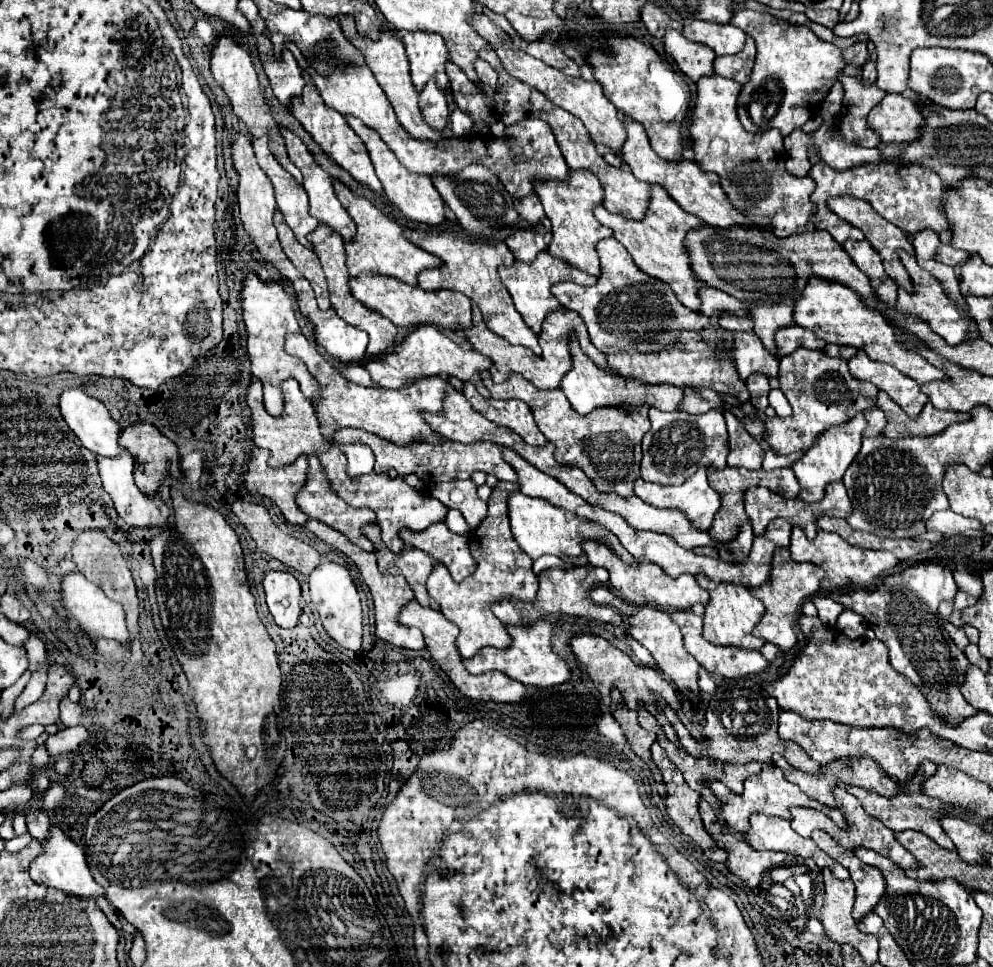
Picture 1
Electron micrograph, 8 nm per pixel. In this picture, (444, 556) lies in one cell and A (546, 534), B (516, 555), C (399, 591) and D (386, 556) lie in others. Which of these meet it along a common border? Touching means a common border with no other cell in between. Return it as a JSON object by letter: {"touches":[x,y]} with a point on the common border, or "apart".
{"A":"apart","B":{"touches":[465,577]},"C":"apart","D":{"touches":[422,551]}}

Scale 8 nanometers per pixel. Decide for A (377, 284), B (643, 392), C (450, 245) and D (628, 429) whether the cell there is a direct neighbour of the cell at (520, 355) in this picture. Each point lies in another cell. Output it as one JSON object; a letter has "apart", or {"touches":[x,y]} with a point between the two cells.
{"A":{"touches":[471,319]},"B":{"touches":[588,355]},"C":{"touches":[508,340]},"D":{"touches":[524,377]}}

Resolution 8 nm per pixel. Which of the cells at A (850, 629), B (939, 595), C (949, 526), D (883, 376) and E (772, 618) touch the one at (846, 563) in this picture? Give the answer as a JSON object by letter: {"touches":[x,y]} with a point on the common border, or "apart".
{"A":"apart","B":{"touches":[861,588]},"C":"apart","D":"apart","E":{"touches":[810,563]}}

